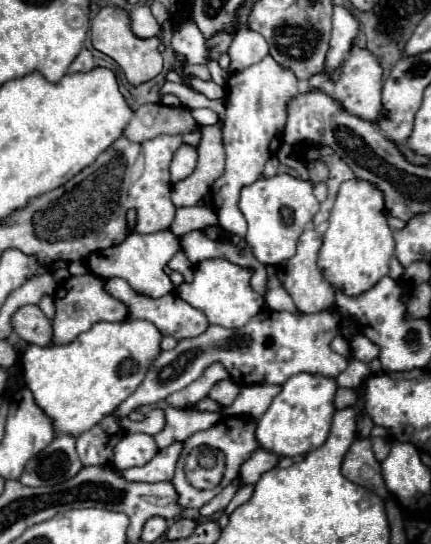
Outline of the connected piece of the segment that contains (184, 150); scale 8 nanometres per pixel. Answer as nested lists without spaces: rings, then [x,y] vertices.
[[[183,145],[171,161],[171,183],[189,177],[195,165],[197,165],[197,151],[191,145]]]

